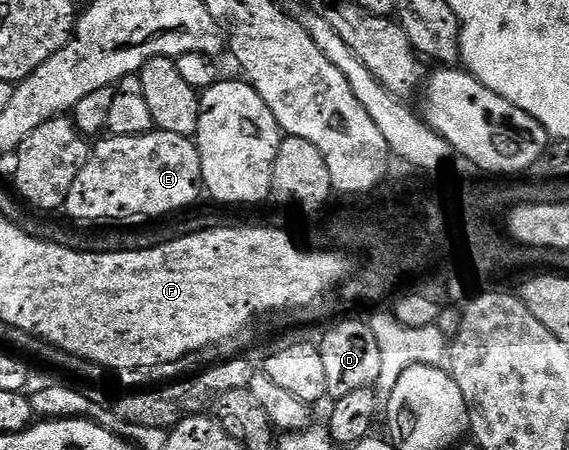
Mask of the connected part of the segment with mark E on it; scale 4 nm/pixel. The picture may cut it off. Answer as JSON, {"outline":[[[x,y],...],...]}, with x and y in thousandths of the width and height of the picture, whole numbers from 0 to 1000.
{"outline":[[[276,289],[244,302],[188,300],[163,322],[148,378],[134,387],[112,471],[130,493],[228,493],[234,480],[292,484],[344,451],[357,418],[351,342],[336,304]]]}

